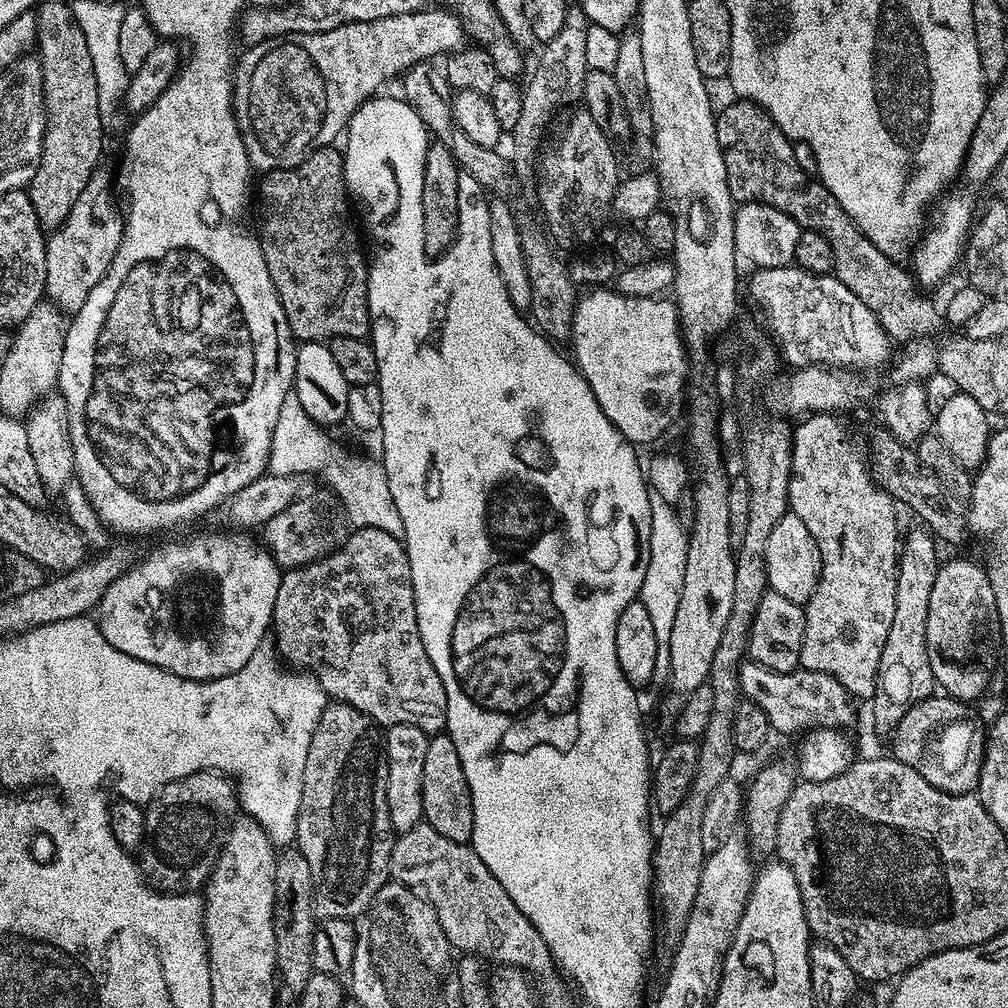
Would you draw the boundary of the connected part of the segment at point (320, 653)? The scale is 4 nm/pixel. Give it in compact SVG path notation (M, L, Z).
M358 528L329 556L324 556L321 560L316 560L303 568L285 571L280 577L278 598L274 598L272 624L274 625L274 636L276 632L274 645L277 653L285 661L288 659L292 663L288 664L293 669L307 670L315 676L324 693L333 701L349 704L351 708L357 708L363 716L368 716L372 719L373 724L377 726L409 724L410 726L418 726L423 732L429 734L443 733L445 731L448 723L446 718L446 710L448 709L446 706L446 690L442 686L442 678L438 678L438 670L434 670L434 666L426 654L426 646L422 646L422 638L418 630L418 618L416 617L416 599L412 589L408 549L404 547L399 537L391 536L386 534L385 531L374 530L373 528Z

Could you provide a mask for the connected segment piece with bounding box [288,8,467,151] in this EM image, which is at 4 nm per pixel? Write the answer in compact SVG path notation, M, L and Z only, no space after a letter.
M420 9L406 14L390 15L370 22L344 23L334 30L322 32L291 33L288 38L292 46L301 46L323 77L326 90L326 106L315 145L308 141L311 151L315 147L329 147L347 129L353 113L371 99L382 84L407 72L415 64L435 59L440 54L461 51L466 40L466 26L455 11Z

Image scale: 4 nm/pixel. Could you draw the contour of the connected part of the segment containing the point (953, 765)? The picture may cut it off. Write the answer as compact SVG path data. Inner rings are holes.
M933 694L916 701L890 733L891 755L910 766L910 770L918 770L938 790L950 794L975 793L982 774L986 728L968 708L971 707L965 701L947 694Z

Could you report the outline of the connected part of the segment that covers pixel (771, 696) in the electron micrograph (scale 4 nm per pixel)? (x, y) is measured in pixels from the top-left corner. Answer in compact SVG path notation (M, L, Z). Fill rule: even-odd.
M753 662L741 663L739 695L756 704L766 714L768 727L776 732L802 732L818 728L847 729L852 720L853 697L830 674L809 668L796 668L790 673L776 673Z

